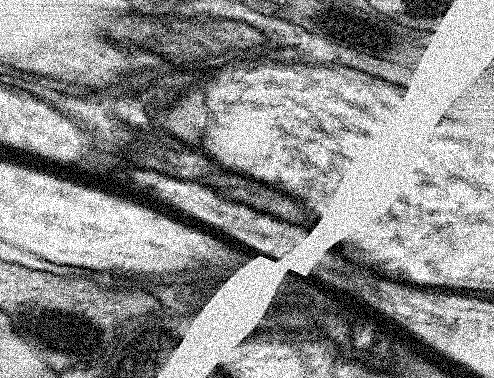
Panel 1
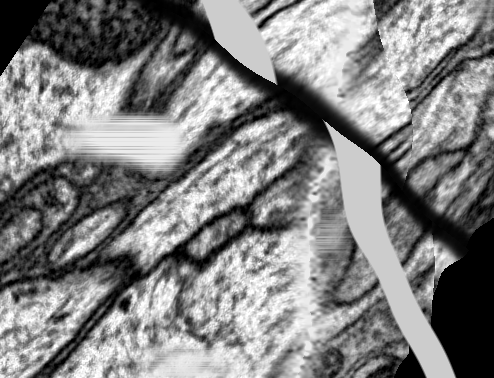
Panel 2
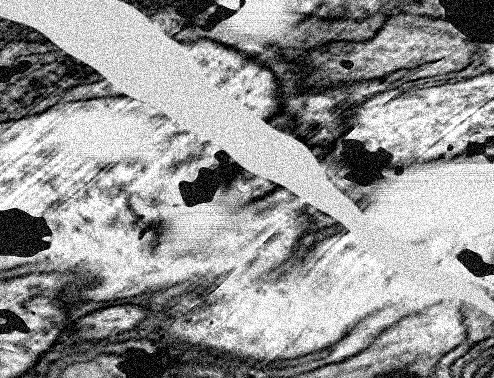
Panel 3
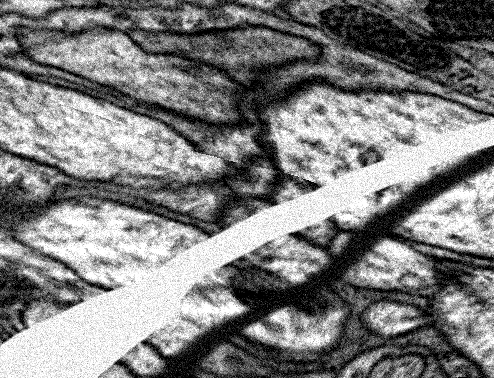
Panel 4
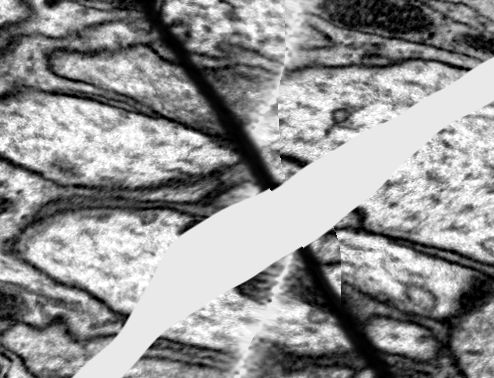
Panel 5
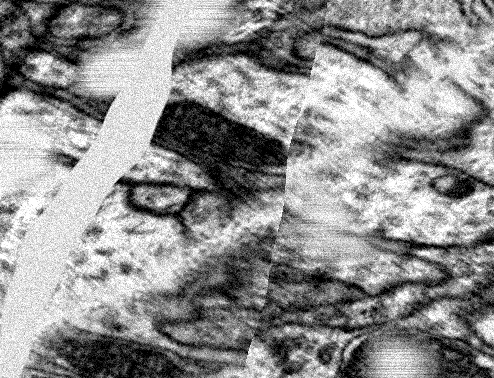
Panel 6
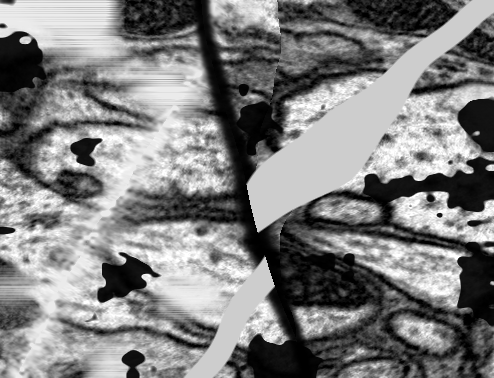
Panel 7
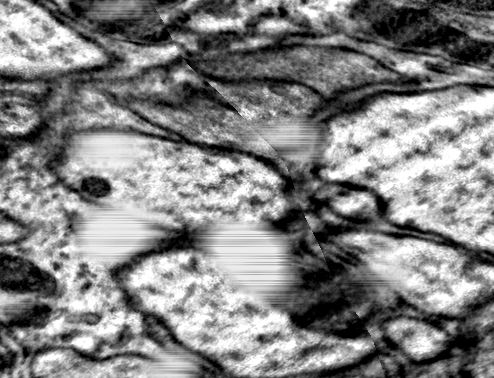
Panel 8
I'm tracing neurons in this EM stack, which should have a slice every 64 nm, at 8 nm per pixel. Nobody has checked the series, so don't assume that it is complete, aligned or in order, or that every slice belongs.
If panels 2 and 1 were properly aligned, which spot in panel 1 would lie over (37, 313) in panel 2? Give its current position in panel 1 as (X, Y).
(444, 339)

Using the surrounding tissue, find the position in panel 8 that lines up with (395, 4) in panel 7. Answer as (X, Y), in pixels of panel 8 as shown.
(394, 20)

